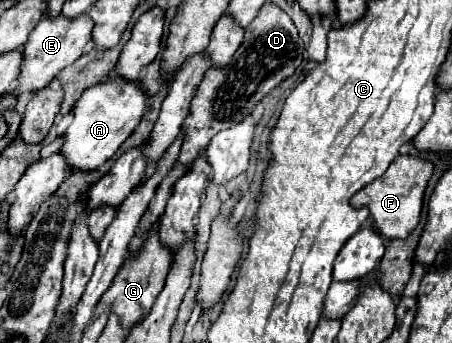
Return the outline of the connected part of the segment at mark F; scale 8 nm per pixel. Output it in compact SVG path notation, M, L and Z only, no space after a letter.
M397 156L379 180L371 182L367 188L359 190L351 198L351 206L367 208L371 226L385 240L407 238L419 222L421 206L423 206L423 190L427 186L427 180L431 178L431 174L433 174L433 164L429 160L423 160L419 156Z

